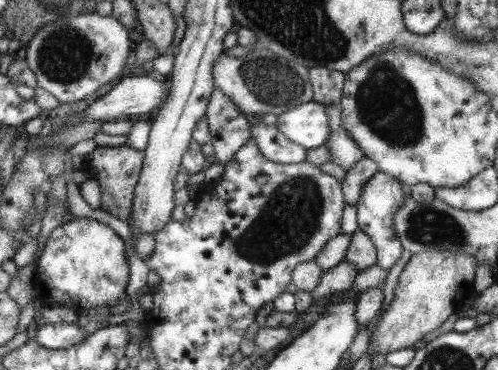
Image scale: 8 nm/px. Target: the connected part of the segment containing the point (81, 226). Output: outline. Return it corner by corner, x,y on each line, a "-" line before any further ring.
77,218
76,220
71,220
70,222
68,221
56,226
47,237
43,245
43,250
39,253
39,257
36,260
35,273
37,276
37,283
39,283
40,287
35,292
35,296
40,300
41,307
63,306
71,307
75,311
88,310
90,307
113,306
117,303
123,303
126,296
124,289
127,285
127,263
125,263
125,253
123,253
123,241
121,241
107,225
97,222
97,220
94,219

